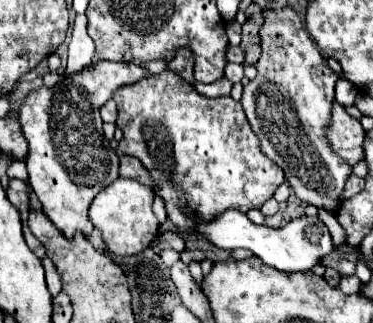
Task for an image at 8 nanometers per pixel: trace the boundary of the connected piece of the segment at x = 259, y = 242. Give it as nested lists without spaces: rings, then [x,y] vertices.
[[[227,211],[219,221],[213,221],[211,225],[203,225],[203,233],[207,233],[207,239],[219,247],[219,249],[249,249],[253,251],[265,265],[275,267],[283,273],[305,273],[311,271],[319,261],[333,251],[333,241],[319,217],[299,217],[289,221],[285,227],[273,229],[267,225],[255,225],[247,219],[245,213],[239,211]]]

